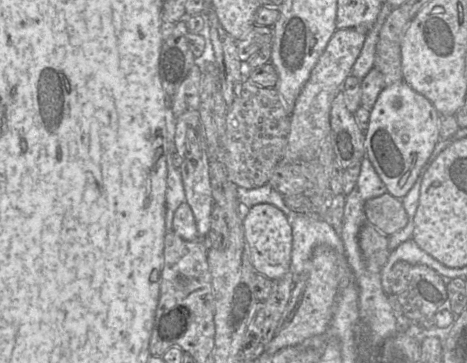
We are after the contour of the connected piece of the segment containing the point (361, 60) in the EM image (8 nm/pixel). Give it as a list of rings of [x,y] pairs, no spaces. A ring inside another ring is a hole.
[[[387,2],[384,3],[375,24],[366,35],[363,48],[352,67],[351,75],[362,80],[374,67],[376,45],[379,40],[379,34],[386,18],[390,15],[393,9],[394,8]]]

